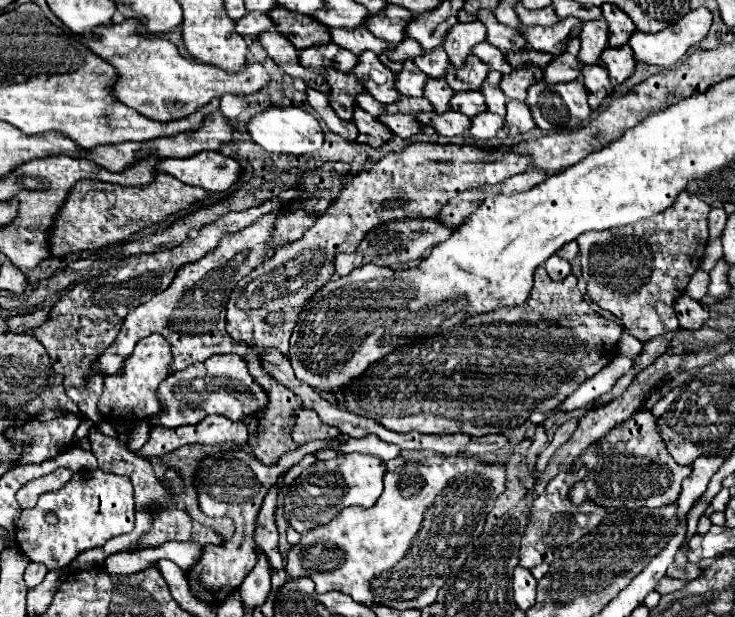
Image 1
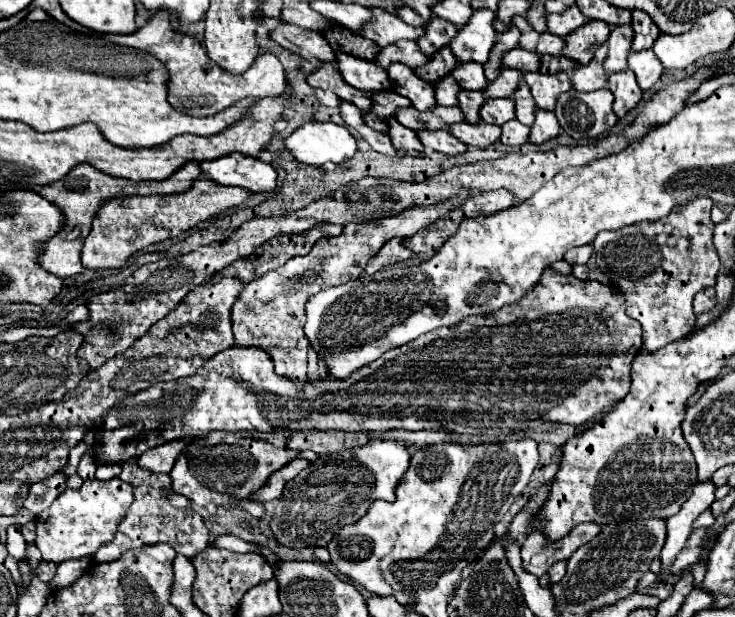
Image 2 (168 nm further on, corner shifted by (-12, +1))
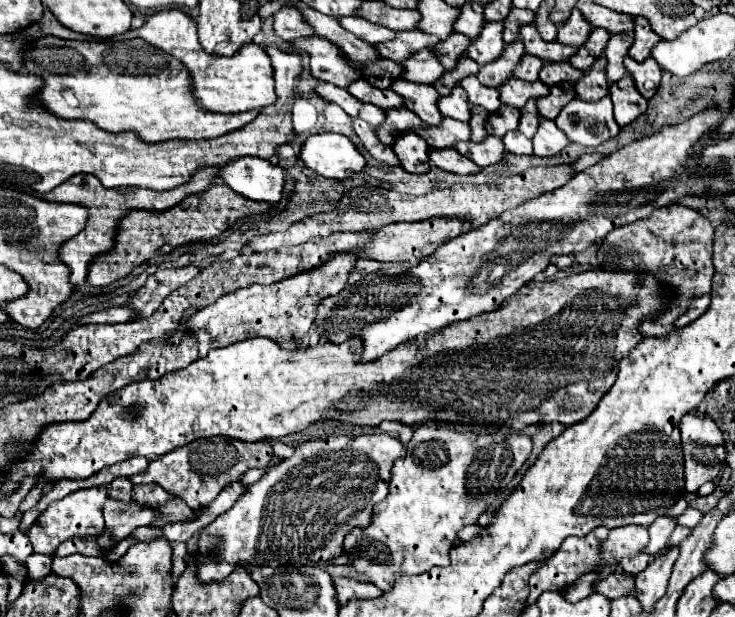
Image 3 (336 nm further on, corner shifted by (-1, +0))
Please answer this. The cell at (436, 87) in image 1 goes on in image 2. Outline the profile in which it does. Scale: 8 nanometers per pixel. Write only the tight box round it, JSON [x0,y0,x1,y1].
[458,89,484,123]

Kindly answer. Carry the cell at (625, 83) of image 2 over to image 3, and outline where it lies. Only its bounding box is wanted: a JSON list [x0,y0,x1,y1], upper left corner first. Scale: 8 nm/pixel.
[611,74,647,128]

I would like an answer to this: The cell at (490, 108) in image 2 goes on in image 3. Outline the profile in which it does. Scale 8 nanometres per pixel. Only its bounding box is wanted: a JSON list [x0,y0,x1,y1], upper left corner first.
[487,106,521,138]

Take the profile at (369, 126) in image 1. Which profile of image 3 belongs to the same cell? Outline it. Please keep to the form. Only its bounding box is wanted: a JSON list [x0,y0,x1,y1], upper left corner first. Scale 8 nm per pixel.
[393,132,431,174]

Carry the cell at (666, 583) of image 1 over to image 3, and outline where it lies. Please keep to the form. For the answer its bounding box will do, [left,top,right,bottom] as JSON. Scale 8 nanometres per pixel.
[595,574,635,600]

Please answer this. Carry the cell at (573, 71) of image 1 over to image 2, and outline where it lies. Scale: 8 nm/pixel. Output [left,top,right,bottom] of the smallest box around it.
[572,45,608,91]

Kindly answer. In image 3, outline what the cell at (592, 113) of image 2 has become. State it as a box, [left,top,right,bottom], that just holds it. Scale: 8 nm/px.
[555,96,619,148]

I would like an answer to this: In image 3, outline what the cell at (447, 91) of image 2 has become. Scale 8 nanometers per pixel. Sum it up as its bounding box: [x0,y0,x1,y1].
[439,86,471,122]

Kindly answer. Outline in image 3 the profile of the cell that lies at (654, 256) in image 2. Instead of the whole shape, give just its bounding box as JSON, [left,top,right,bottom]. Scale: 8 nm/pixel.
[599,204,713,338]

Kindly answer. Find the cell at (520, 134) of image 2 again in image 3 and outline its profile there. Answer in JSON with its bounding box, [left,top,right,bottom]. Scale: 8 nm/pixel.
[503,132,533,156]

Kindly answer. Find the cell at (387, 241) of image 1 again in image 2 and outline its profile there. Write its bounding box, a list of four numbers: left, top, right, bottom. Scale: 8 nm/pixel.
[386,239,414,267]

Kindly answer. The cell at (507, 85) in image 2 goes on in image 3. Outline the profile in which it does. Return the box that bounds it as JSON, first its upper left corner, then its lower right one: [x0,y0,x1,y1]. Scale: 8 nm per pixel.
[499,78,549,108]

